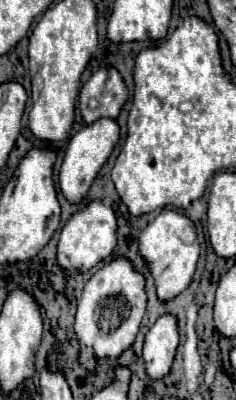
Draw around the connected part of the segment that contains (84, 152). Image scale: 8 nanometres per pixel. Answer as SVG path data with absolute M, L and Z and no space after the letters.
M99 119L97 123L83 127L79 133L75 133L71 137L71 141L65 149L61 169L59 169L59 187L61 187L61 193L65 195L65 199L69 203L77 205L87 197L95 175L99 173L103 163L109 159L109 155L111 155L113 147L117 145L117 141L119 141L119 127L113 119Z

